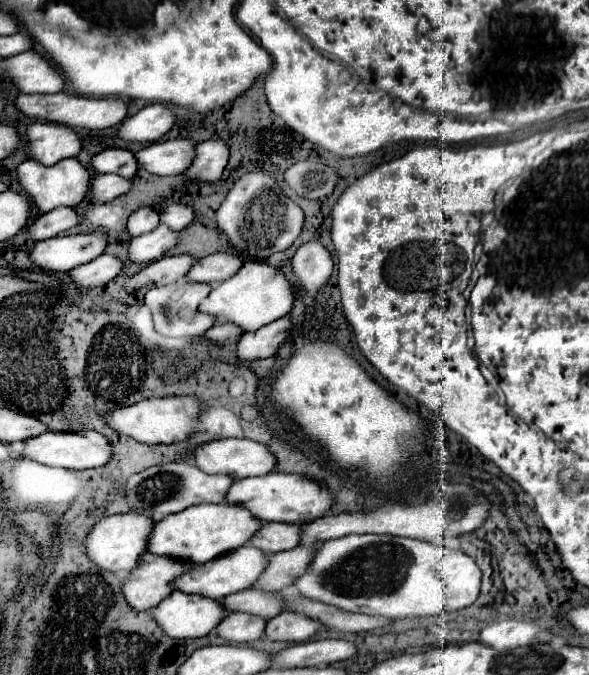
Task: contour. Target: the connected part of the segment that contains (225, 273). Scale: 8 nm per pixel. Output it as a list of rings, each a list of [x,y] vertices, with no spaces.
[[[216,252],[202,260],[198,260],[186,274],[188,282],[200,282],[200,284],[216,284],[226,280],[228,276],[236,274],[240,270],[242,260],[228,254],[228,252]]]

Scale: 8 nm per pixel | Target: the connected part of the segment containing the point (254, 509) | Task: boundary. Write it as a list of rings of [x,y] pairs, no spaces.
[[[270,472],[264,476],[234,480],[228,494],[226,504],[242,506],[250,510],[250,514],[260,522],[290,522],[290,524],[308,524],[320,516],[324,516],[332,506],[332,494],[320,486],[318,482],[300,476],[300,474],[282,474]]]

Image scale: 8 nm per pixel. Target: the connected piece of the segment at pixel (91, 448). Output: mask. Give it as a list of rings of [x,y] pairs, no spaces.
[[[86,430],[86,432],[44,432],[40,436],[26,440],[22,456],[30,458],[34,462],[46,464],[46,466],[58,466],[58,468],[68,468],[68,470],[86,470],[86,468],[98,468],[104,462],[108,462],[112,456],[112,446],[102,434],[98,434],[94,430]]]

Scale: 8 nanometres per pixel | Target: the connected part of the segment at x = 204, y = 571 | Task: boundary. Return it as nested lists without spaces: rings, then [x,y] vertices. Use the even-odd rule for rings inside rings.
[[[246,544],[238,550],[218,556],[216,560],[210,560],[208,564],[192,564],[182,576],[178,576],[172,582],[172,588],[180,590],[184,594],[200,594],[200,596],[206,596],[212,600],[222,600],[228,594],[250,588],[256,582],[256,578],[260,576],[260,572],[264,570],[266,562],[268,562],[268,556],[264,556],[264,552],[256,552],[256,548],[248,548],[248,544]]]

